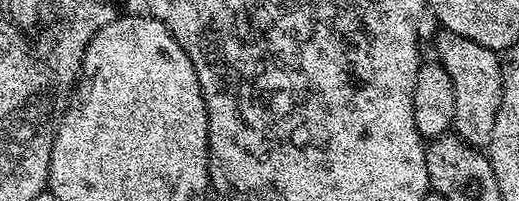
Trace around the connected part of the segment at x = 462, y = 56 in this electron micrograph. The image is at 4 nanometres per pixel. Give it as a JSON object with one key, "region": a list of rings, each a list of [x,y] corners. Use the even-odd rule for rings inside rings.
{"region":[[[441,30],[438,35],[436,57],[447,76],[451,76],[451,84],[455,88],[453,130],[468,146],[488,147],[491,132],[495,132],[495,116],[501,103],[502,59],[498,51],[483,48],[483,44],[475,44],[450,30]]]}

